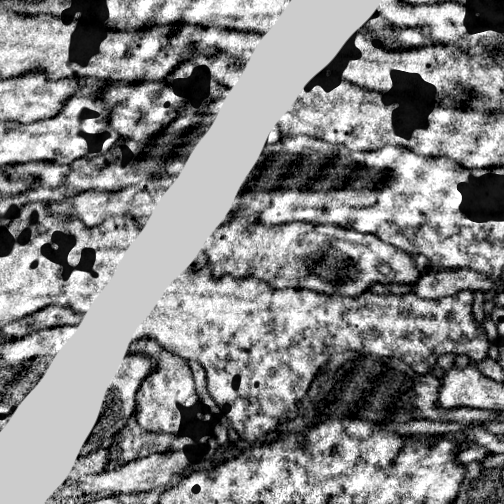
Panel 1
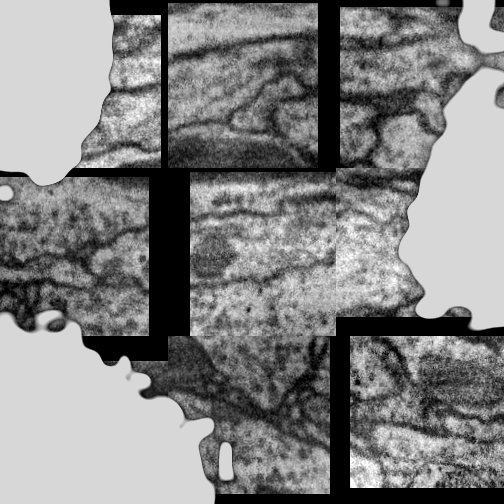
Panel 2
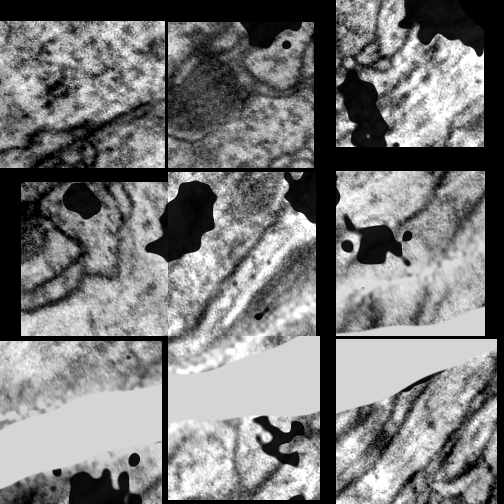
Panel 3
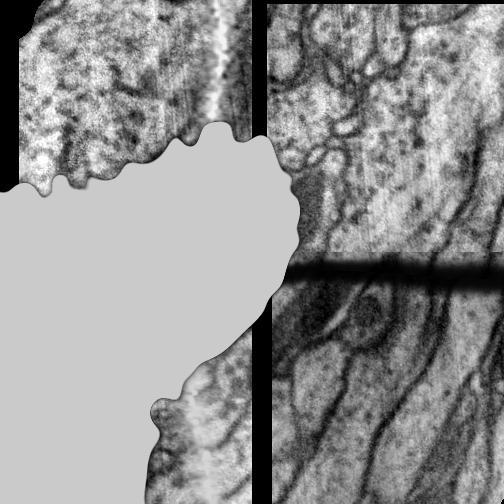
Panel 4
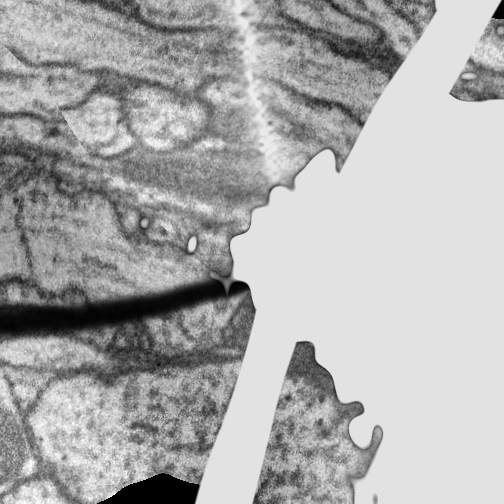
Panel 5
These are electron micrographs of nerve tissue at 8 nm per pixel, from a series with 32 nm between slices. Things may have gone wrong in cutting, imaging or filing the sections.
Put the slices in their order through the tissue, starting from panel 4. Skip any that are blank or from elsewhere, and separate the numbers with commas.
4, 3, 5, 1, 2

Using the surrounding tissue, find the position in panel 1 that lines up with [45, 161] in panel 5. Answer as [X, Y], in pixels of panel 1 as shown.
[67, 200]

